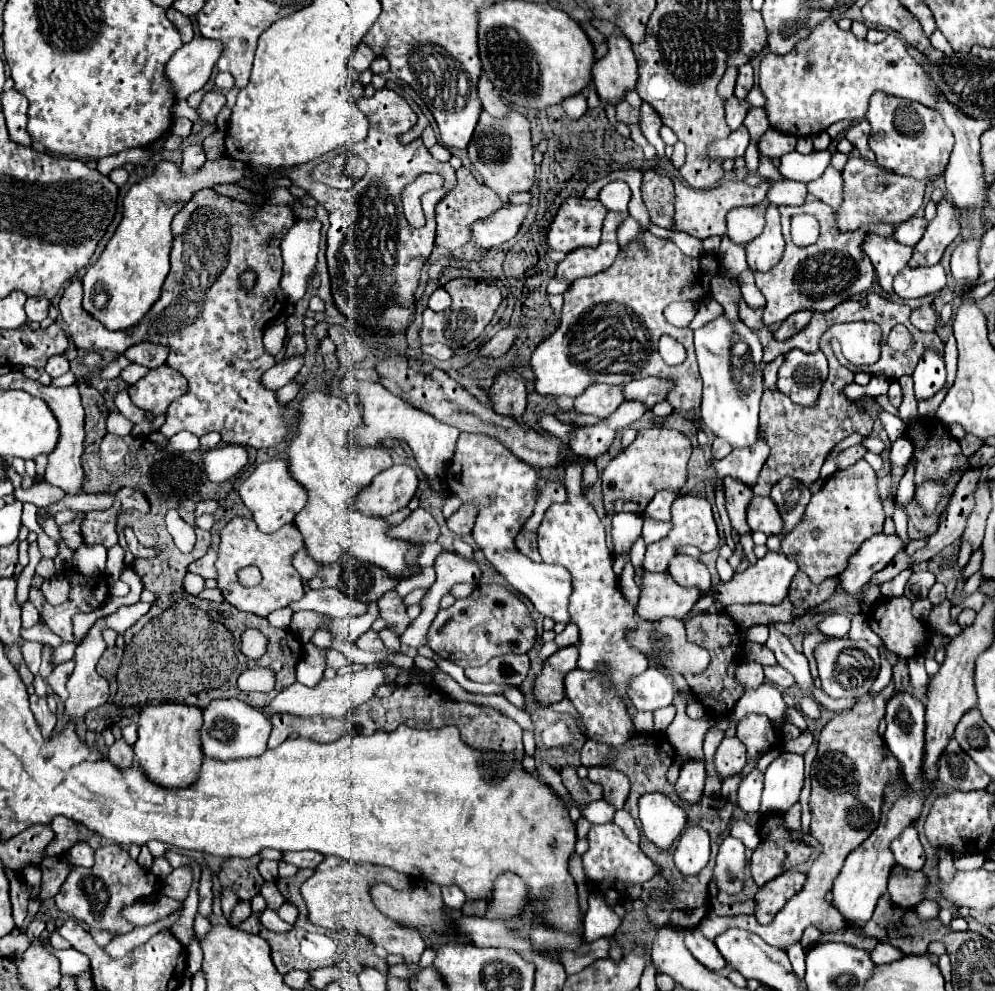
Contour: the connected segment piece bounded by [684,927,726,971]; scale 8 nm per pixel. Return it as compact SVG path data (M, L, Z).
M694 927L694 929L686 929L686 931L684 931L684 943L686 943L688 951L690 951L704 967L708 967L708 969L712 969L712 971L718 971L718 969L722 969L722 967L726 965L724 957L720 957L720 951L718 951L716 945L714 945L714 941L706 939L700 929L696 929L696 927Z

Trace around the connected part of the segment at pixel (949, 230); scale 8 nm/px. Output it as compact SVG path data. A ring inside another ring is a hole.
M942 197L938 203L936 217L928 223L924 237L914 247L914 255L910 259L910 267L936 265L942 259L944 249L960 235L960 223L954 215L954 205Z

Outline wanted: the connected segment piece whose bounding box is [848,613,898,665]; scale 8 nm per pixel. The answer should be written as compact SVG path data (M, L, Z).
M862 613L852 615L852 627L850 627L848 637L850 637L850 639L858 639L858 641L860 641L860 639L862 639L862 641L868 641L870 645L874 645L874 647L878 649L880 655L884 655L884 657L888 659L890 665L896 665L896 663L898 663L898 655L892 653L892 651L882 643L882 639L868 627L866 615L862 615Z

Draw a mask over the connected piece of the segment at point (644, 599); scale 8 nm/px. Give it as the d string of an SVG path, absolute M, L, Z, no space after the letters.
M640 569L640 601L636 613L642 619L656 621L660 617L684 617L698 601L696 589L680 587L668 573L650 573Z

